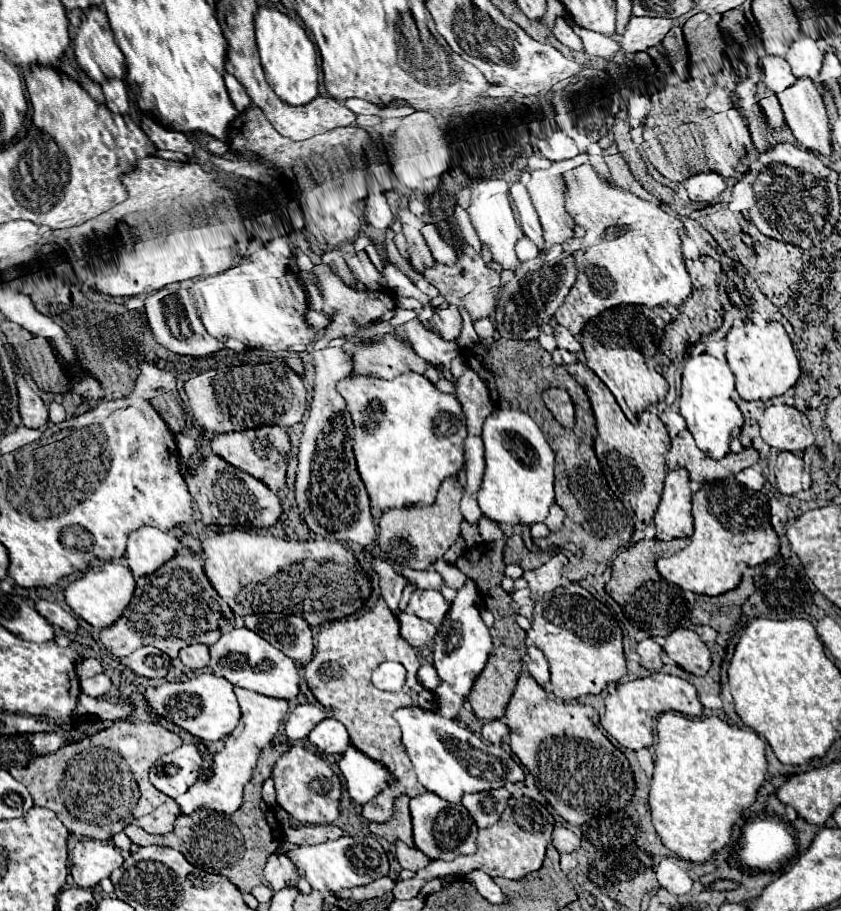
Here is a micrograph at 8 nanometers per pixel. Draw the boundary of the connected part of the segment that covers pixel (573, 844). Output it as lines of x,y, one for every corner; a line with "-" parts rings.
556,825
552,833
552,845
560,853
572,853
574,849
580,847
580,835
568,825

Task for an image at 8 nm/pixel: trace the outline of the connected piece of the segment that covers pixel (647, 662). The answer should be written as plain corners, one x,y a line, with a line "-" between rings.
646,639
646,641
640,641
638,647
636,647
636,653
640,655
640,665
648,671
660,671
662,667
662,647
654,641
654,639

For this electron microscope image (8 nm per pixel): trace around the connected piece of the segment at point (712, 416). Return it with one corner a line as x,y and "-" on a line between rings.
702,353
688,359
682,371
682,393
680,393
680,413
686,419
688,431
692,433
696,445
712,459
722,459
728,455
728,447
733,435
740,435
744,415
732,399
734,395
734,375
726,361

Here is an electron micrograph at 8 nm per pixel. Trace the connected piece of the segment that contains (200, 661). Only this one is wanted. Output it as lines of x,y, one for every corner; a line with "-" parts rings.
188,645
186,649
180,651
180,661
190,669
202,669
210,661
208,647
206,645

